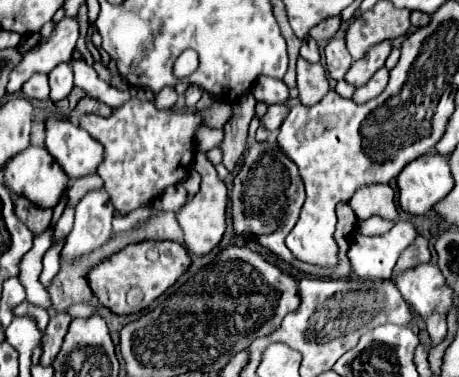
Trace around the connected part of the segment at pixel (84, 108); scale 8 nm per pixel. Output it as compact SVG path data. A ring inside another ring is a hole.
M84 97L78 107L76 107L80 113L96 113L96 115L102 115L102 117L110 117L112 115L112 107L108 107L106 103L94 99L94 97Z

